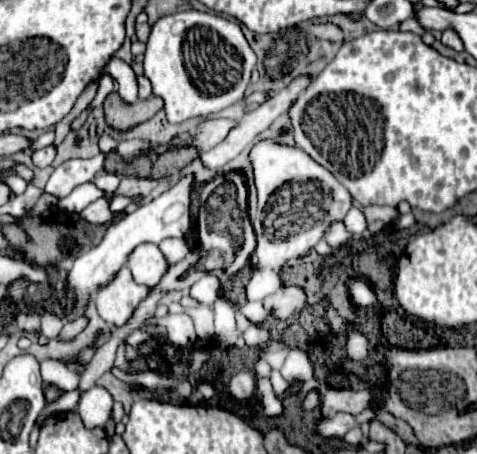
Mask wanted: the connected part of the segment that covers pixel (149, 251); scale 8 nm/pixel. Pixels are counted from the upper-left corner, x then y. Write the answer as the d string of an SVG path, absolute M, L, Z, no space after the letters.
M143 243L139 245L127 259L127 267L133 273L133 279L141 285L153 287L159 283L161 275L167 269L167 261L165 255L161 253L161 249L153 243Z

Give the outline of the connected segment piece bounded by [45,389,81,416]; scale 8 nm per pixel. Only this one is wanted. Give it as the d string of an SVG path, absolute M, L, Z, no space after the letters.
M75 389L75 391L71 391L71 393L65 393L63 397L59 397L55 399L55 401L48 402L45 411L47 411L47 415L51 416L53 413L59 413L59 411L75 411L75 407L77 407L77 401L79 401L79 395L81 391L79 389Z

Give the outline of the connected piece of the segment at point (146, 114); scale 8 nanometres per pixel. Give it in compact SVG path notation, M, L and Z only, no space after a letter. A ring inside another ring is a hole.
M117 91L109 93L105 103L105 117L107 123L115 129L129 129L135 127L147 119L151 119L159 109L163 109L163 99L159 97L151 97L151 99L143 99L143 101L135 101L135 103L125 103Z

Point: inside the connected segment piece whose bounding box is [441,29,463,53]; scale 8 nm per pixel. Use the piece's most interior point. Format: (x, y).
(449, 38)

